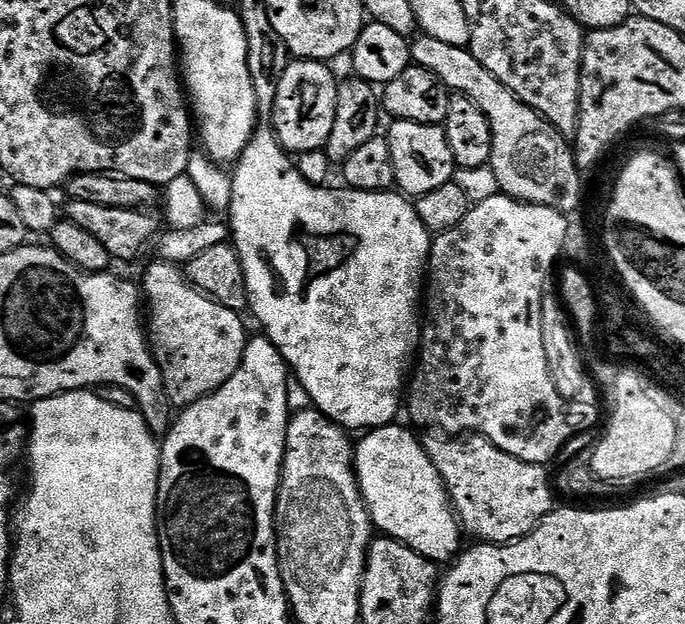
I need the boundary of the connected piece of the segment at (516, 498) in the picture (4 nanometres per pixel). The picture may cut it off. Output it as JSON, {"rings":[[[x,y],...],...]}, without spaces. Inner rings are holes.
{"rings":[[[432,434],[429,440],[423,441],[428,457],[434,462],[438,474],[442,478],[448,498],[452,502],[452,511],[456,513],[460,527],[465,533],[477,536],[477,541],[486,544],[514,544],[530,535],[536,527],[554,511],[552,492],[554,484],[548,481],[548,468],[542,464],[522,462],[494,446],[484,436],[475,434],[467,438],[445,438],[440,434]]]}

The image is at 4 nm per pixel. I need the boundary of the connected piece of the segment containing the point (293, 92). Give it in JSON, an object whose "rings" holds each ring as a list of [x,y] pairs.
{"rings":[[[293,59],[286,66],[282,78],[278,82],[276,97],[270,109],[272,121],[270,127],[276,134],[276,140],[284,147],[289,154],[302,152],[318,152],[328,147],[330,129],[334,126],[334,110],[336,109],[336,89],[338,79],[331,72],[327,63],[319,60],[297,60]]]}

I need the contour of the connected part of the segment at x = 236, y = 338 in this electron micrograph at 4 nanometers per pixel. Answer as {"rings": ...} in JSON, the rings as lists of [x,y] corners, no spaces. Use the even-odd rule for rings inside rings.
{"rings":[[[157,259],[144,272],[142,283],[142,304],[146,309],[146,339],[152,349],[152,357],[160,368],[164,379],[164,389],[168,395],[169,405],[173,409],[189,408],[194,402],[214,394],[230,378],[234,378],[234,370],[242,362],[244,347],[248,344],[249,333],[244,333],[244,316],[241,313],[222,306],[217,300],[210,299],[205,292],[199,292],[179,264],[171,264]]]}

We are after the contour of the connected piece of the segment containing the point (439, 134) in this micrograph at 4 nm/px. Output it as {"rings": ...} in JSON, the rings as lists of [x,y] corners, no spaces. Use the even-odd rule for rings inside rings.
{"rings":[[[392,120],[386,139],[390,148],[390,162],[394,166],[395,187],[403,195],[415,198],[438,190],[438,186],[453,183],[456,163],[448,149],[443,127],[439,124],[419,124],[409,120]]]}

